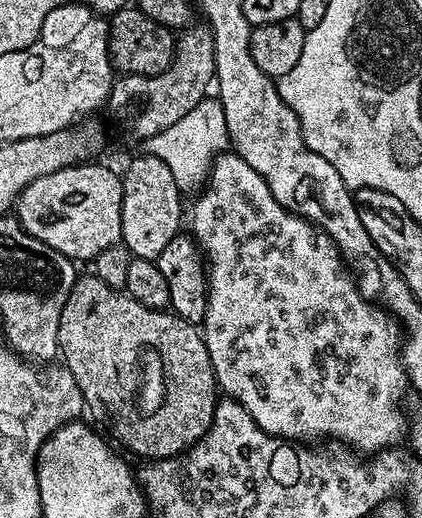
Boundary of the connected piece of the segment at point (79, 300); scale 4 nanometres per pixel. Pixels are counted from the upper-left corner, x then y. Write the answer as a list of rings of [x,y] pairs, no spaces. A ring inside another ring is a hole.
[[[83,275],[76,276],[75,285],[69,291],[69,299],[65,299],[65,307],[61,307],[59,353],[61,354],[61,361],[63,357],[62,364],[71,372],[73,379],[77,379],[77,387],[81,387],[84,406],[86,406],[89,413],[92,413],[97,420],[103,421],[104,427],[102,426],[102,428],[106,430],[112,438],[115,436],[116,439],[124,445],[122,448],[126,450],[128,454],[136,453],[139,457],[147,457],[143,459],[178,457],[179,454],[187,450],[190,445],[195,444],[195,442],[201,440],[201,438],[207,434],[207,429],[211,426],[217,404],[217,396],[215,397],[215,393],[217,394],[217,386],[215,384],[213,363],[209,359],[209,351],[203,342],[202,332],[200,332],[196,326],[190,325],[188,321],[175,316],[174,313],[167,309],[145,307],[145,303],[133,299],[126,291],[109,288],[100,277],[94,275],[88,275],[88,277],[83,277]]]

